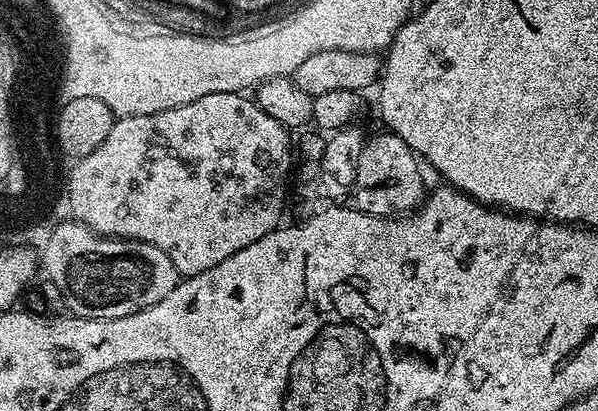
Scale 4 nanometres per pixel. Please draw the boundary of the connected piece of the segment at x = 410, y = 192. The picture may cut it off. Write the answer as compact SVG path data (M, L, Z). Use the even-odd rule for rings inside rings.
M389 131L381 132L375 137L367 136L366 145L360 151L360 163L356 163L356 179L352 186L352 205L353 208L373 217L406 215L417 209L424 200L423 166L418 154L412 152L408 143L404 143L404 139Z

